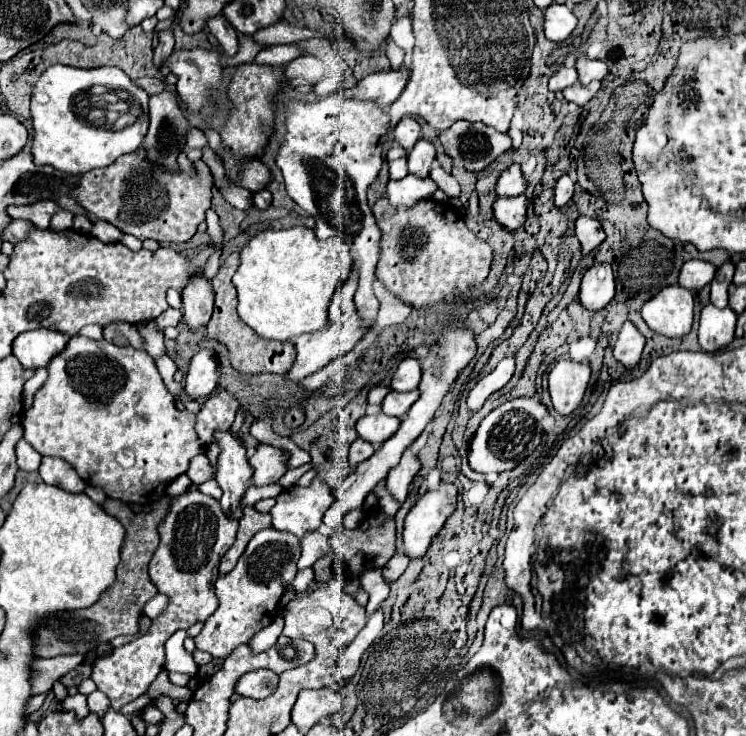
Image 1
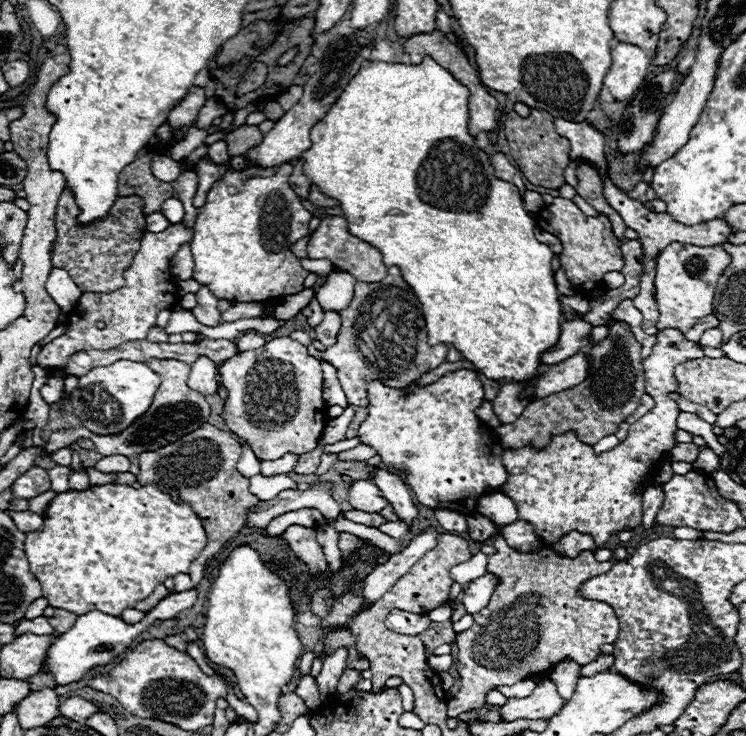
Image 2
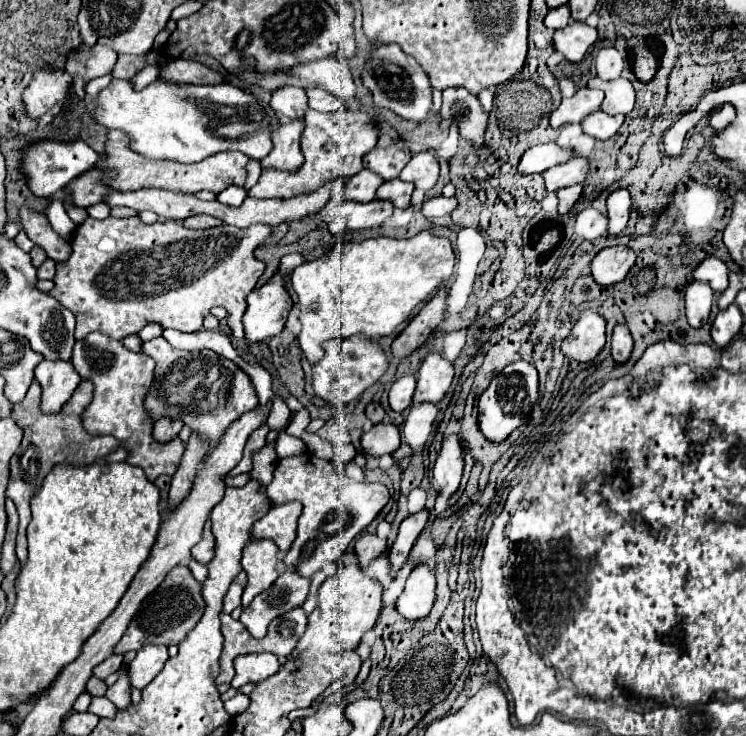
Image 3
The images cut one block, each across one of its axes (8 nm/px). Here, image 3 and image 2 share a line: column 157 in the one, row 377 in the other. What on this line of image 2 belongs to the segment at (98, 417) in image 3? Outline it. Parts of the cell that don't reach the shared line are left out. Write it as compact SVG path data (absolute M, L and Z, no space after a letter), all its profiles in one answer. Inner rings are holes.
M454 370L424 388L418 388L416 382L406 388L388 388L380 380L370 380L366 384L366 396L368 418L358 428L360 442L372 446L388 468L406 474L406 484L422 506L430 510L454 510L470 516L476 512L480 496L486 492L500 492L500 488L506 484L508 472L502 464L504 448L498 444L494 430L486 424L482 426L482 420L474 414L474 410L484 402L484 388L476 372Z

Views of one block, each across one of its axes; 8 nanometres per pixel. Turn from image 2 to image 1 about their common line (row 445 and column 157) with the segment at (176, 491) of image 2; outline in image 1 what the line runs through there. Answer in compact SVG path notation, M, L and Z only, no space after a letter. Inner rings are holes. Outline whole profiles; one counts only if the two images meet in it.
M138 148L138 152L122 156L106 168L86 172L72 196L94 218L106 220L140 240L154 238L158 242L186 242L196 234L212 198L210 168L202 160L196 162L196 168L196 178L184 172L158 172L158 168L142 164L142 148Z

